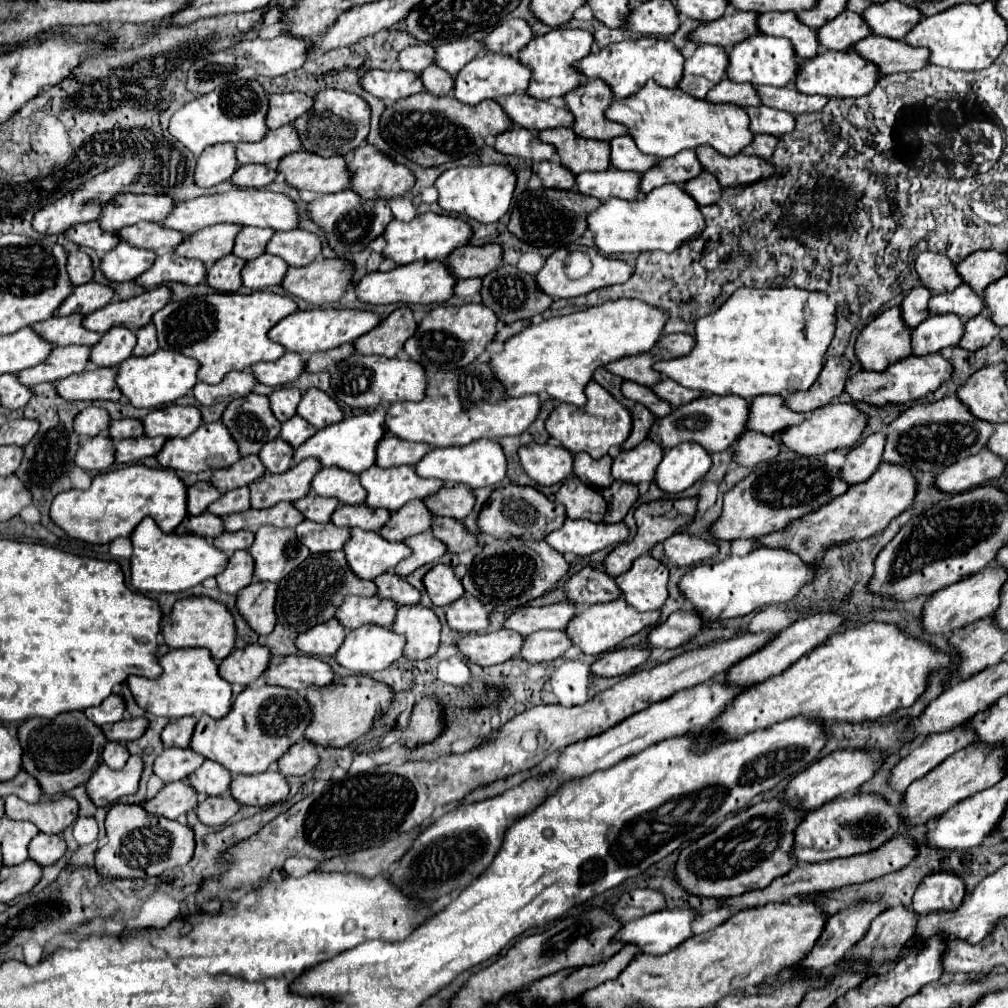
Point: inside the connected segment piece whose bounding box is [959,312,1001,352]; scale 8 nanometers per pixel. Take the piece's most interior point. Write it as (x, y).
(979, 331)

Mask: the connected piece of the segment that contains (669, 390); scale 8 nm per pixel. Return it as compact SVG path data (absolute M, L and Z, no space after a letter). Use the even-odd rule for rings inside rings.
M663 376L655 386L651 386L651 390L653 390L661 400L667 400L673 408L677 408L679 404L685 404L685 402L691 402L691 400L703 396L703 392L683 388L683 386L679 386L677 382L673 382L673 380L665 378L665 376Z

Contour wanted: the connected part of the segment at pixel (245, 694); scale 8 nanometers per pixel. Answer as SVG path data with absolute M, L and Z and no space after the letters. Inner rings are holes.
M263 684L259 688L245 688L233 702L231 712L225 718L213 720L201 714L193 732L189 748L227 768L235 774L261 774L269 764L277 762L297 740L311 720L307 700L301 692ZM277 734L281 738L277 738Z

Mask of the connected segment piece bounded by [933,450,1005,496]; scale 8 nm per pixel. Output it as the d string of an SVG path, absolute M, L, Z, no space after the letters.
M981 450L977 456L969 456L945 468L941 474L935 476L933 486L935 490L953 496L999 478L1003 470L1005 470L1005 460L1001 460L999 456L991 456L987 450Z

